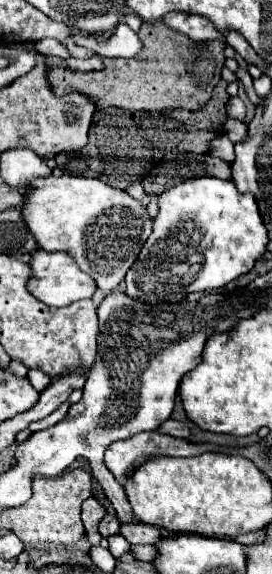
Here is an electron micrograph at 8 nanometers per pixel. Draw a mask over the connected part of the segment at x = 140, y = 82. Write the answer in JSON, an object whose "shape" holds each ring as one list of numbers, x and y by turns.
{"shape":[[143,23,141,31,137,33,143,49,131,57,131,59,103,59,103,69,101,71,71,71,67,69,65,63,61,63,59,57,49,57,47,63,47,79,57,95,67,95,67,93,83,93,89,95,89,99,95,101,97,109,105,107,119,107,119,109,129,109,129,111,163,111,163,109,189,109,197,111,201,109,209,99,213,87,221,81,221,69,225,63,223,57,223,43,221,41,207,41,207,43,193,43,185,35,173,31,165,23]]}

